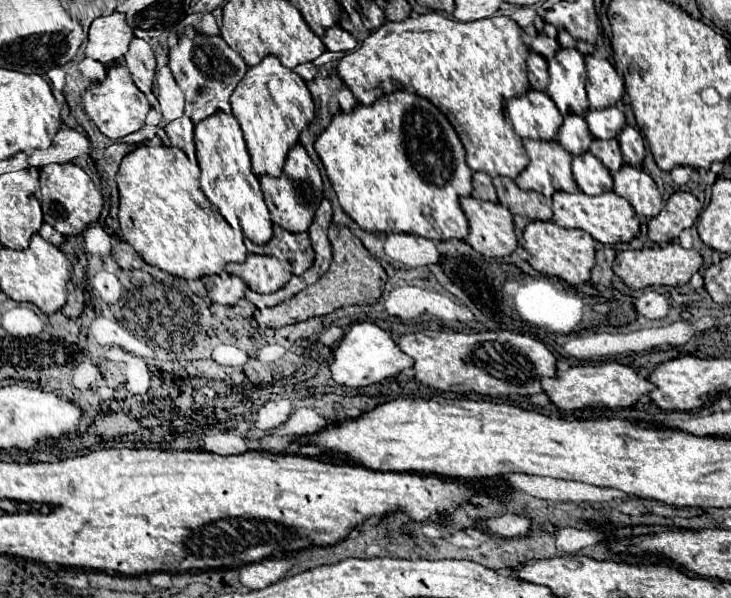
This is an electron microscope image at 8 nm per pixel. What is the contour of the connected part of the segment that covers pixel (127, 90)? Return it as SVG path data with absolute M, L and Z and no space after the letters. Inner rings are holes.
M112 65L108 67L108 75L102 83L94 83L86 89L82 95L82 103L86 109L86 115L94 121L94 125L110 139L122 139L134 131L138 131L144 125L146 113L150 111L150 103L146 95L140 95L136 91L136 85L132 83L132 75L128 75L128 69L124 65Z

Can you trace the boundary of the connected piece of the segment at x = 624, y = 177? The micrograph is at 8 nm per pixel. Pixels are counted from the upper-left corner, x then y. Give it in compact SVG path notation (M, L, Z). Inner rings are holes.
M630 165L614 175L614 191L624 197L640 217L656 217L662 211L662 195L650 175Z

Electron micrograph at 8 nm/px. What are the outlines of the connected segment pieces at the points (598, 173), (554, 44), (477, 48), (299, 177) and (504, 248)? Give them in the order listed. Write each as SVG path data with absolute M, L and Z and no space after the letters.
M590 151L574 157L572 171L578 183L578 189L584 191L586 195L602 195L606 191L612 191L610 171Z
M540 33L538 37L532 39L532 51L544 55L544 59L552 59L552 55L556 55L558 49L560 49L558 39L550 39L544 33Z
M430 11L424 15L411 15L402 21L386 21L380 29L372 31L358 49L346 53L338 63L338 77L354 93L358 103L372 105L378 97L406 89L420 97L426 97L436 105L456 129L468 157L472 171L484 171L492 177L504 175L516 179L520 171L528 165L528 155L524 151L522 139L512 131L512 125L506 119L504 103L518 95L524 95L530 85L526 77L526 59L528 49L522 43L522 29L510 17L498 15L488 19L478 19L462 23L443 15L439 11Z
M296 143L292 147L292 151L288 153L284 173L280 177L262 175L260 185L262 185L264 201L266 201L266 205L270 209L270 215L272 215L272 223L276 223L282 229L292 231L292 233L308 231L318 205L324 199L324 193L322 193L320 169L316 167L316 163L310 159L310 155L306 153L306 149L300 143Z
M474 197L460 199L462 211L470 223L470 235L466 243L484 257L506 257L518 247L512 213L490 201L478 201Z

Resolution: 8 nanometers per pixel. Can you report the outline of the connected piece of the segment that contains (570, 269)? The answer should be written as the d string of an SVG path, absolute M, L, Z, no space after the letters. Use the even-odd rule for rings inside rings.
M532 221L524 229L524 249L530 253L528 263L544 273L558 279L564 279L570 285L580 285L590 279L590 271L594 267L596 241L580 229L562 229L552 221Z

